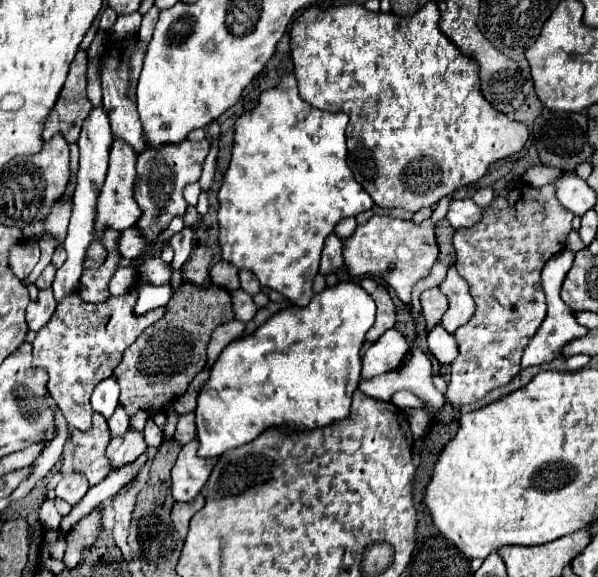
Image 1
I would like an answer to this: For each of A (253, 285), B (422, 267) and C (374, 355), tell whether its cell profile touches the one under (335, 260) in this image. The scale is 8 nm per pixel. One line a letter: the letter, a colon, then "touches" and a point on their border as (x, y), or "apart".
A: apart
B: touches (341, 252)
C: apart

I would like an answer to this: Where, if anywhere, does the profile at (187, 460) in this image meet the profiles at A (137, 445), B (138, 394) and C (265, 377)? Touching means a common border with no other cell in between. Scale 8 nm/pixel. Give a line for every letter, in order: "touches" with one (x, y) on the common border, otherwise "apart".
A: apart
B: apart
C: touches (197, 450)

